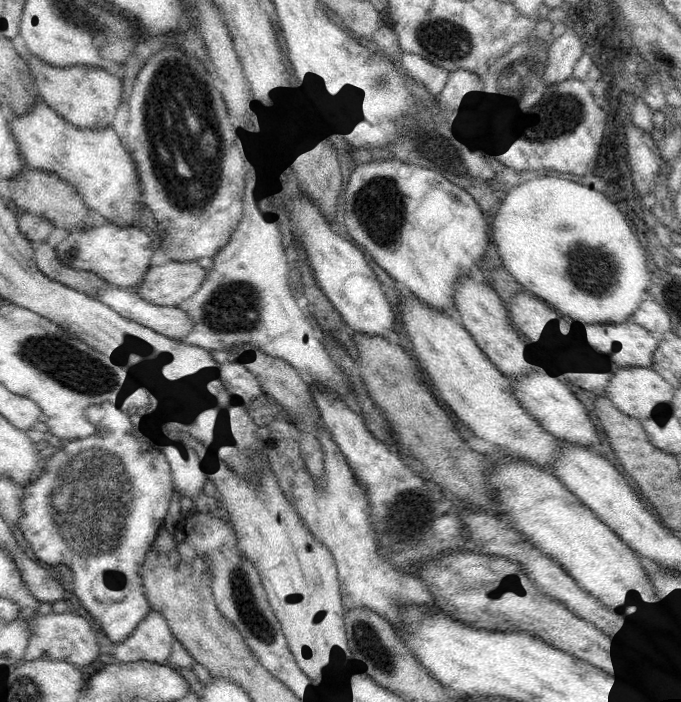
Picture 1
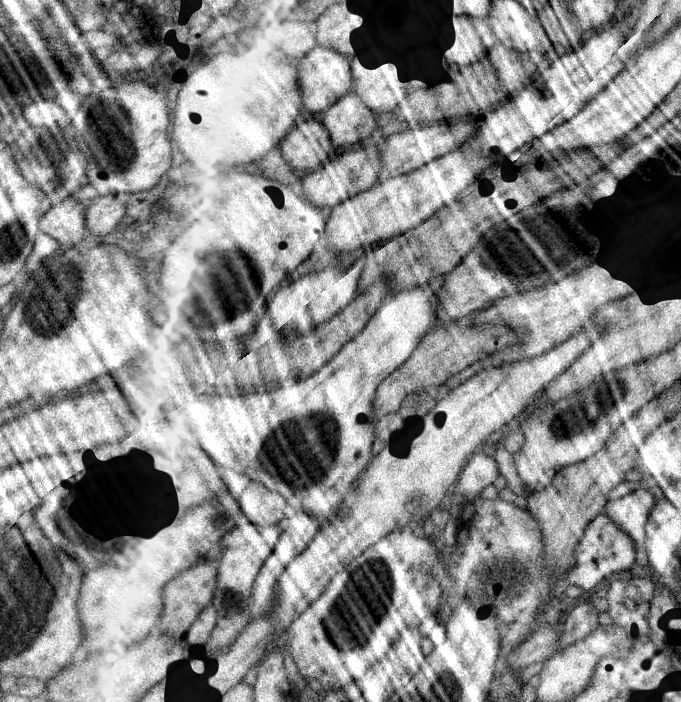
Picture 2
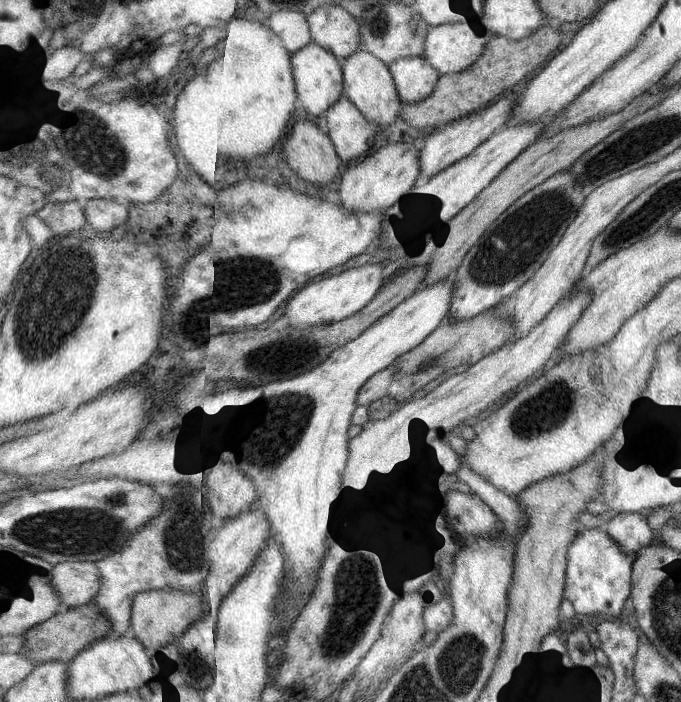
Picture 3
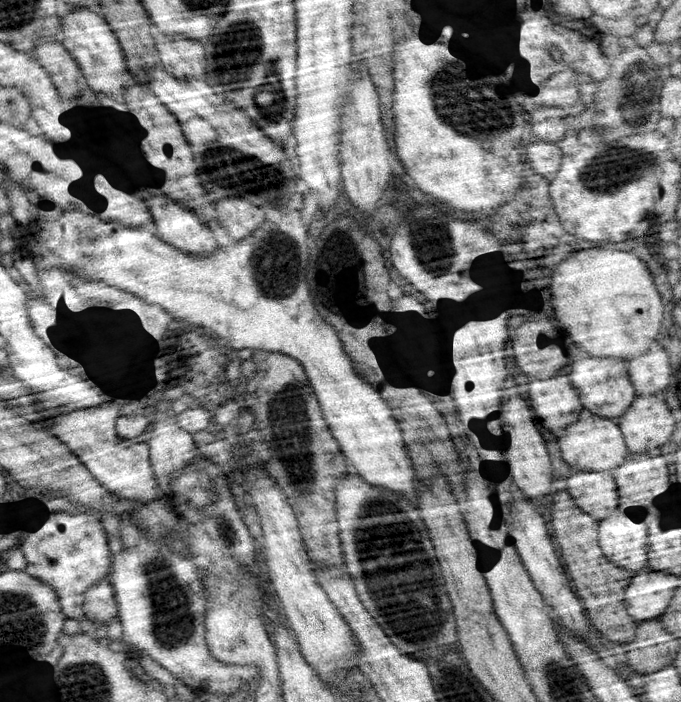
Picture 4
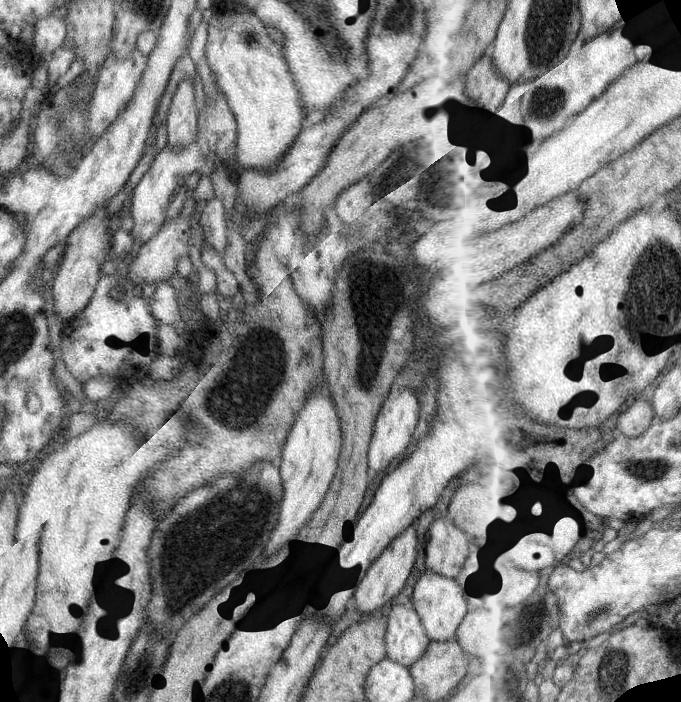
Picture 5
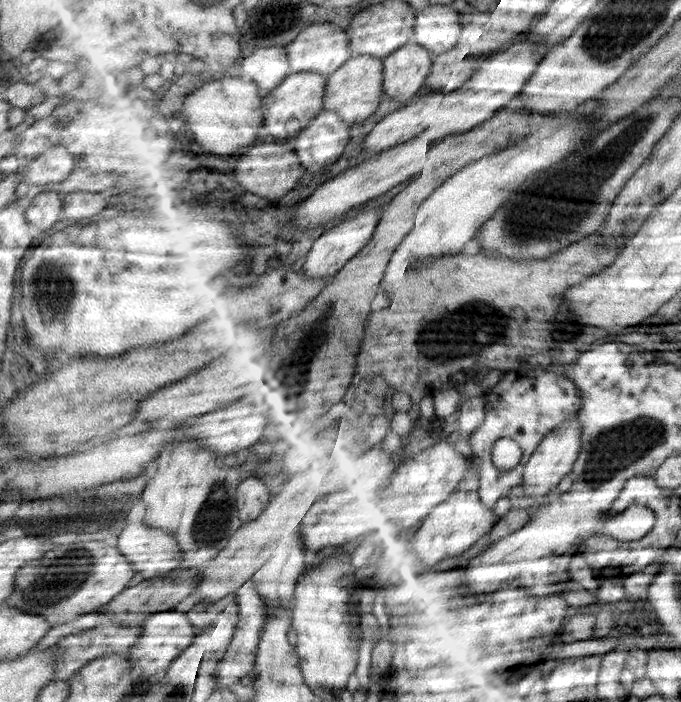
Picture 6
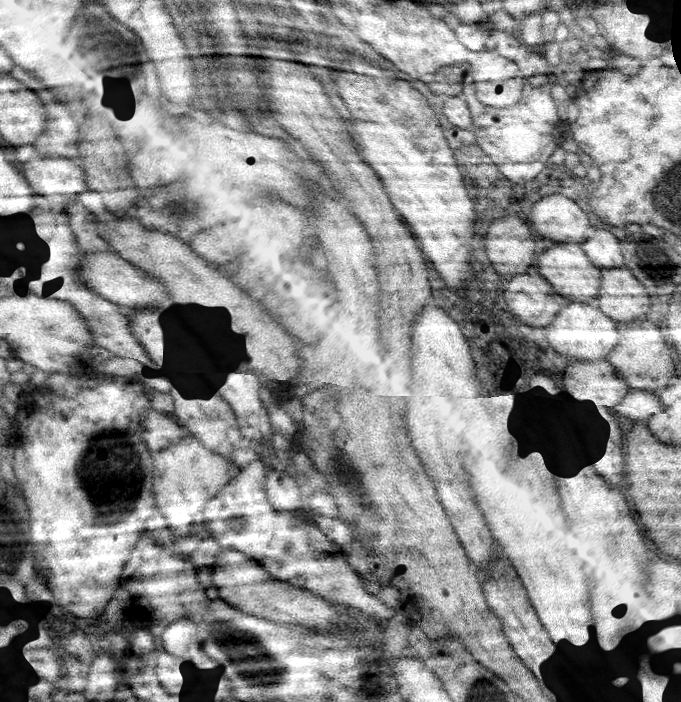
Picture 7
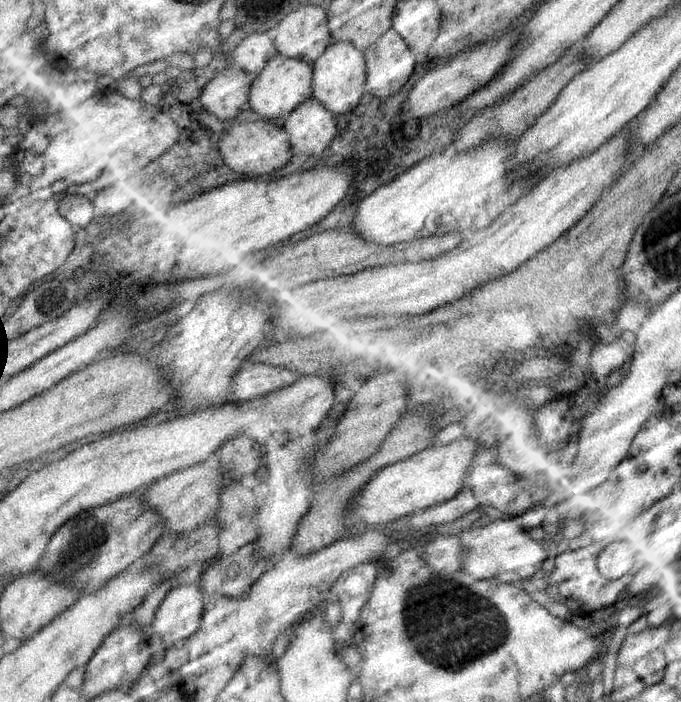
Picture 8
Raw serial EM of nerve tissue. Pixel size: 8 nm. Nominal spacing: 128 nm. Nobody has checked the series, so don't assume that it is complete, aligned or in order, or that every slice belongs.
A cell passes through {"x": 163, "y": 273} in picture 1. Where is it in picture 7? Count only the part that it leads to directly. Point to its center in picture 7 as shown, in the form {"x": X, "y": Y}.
{"x": 218, "y": 247}

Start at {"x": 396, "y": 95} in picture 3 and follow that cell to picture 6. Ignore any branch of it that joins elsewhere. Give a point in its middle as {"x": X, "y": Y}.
{"x": 357, "y": 86}

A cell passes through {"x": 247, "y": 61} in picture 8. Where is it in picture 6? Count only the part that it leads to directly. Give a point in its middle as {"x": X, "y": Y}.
{"x": 270, "y": 67}

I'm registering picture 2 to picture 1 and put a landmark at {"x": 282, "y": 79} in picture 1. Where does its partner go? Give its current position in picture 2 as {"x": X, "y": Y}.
{"x": 59, "y": 420}

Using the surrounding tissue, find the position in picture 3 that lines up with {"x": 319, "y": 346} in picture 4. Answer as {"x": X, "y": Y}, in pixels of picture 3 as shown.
{"x": 355, "y": 360}

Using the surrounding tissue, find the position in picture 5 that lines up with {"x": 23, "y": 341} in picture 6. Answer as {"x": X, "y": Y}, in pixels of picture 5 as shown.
{"x": 678, "y": 230}

